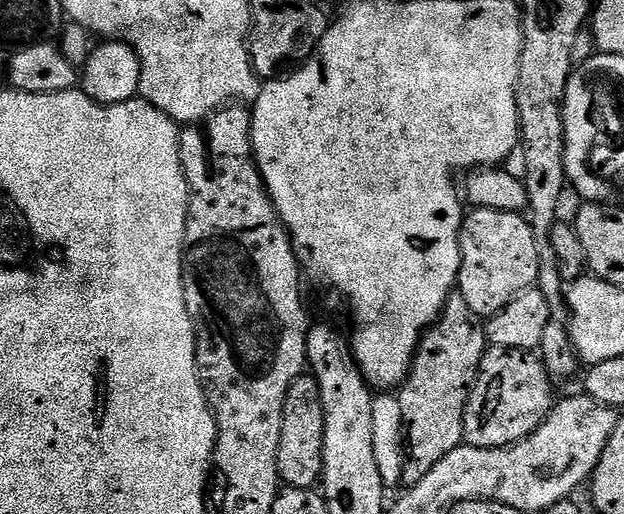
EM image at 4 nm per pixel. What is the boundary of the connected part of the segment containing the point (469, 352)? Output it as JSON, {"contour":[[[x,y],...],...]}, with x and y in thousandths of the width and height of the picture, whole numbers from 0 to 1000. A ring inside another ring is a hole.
{"contour":[[[724,574],[697,630],[679,648],[659,724],[636,765],[646,817],[647,946],[675,940],[720,877],[744,864],[745,792],[782,677],[776,626],[752,605],[742,578]]]}

